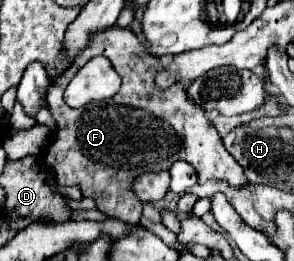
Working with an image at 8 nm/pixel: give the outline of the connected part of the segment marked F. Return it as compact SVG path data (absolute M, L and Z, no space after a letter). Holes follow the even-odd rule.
M106 27L90 39L90 45L78 53L72 66L65 71L59 80L48 91L47 102L49 111L55 121L58 121L56 135L48 147L48 153L54 157L54 175L58 179L58 185L66 187L80 187L84 197L92 197L96 203L96 209L104 215L110 215L114 219L120 219L130 225L138 225L142 219L142 201L136 197L132 191L132 181L134 177L146 173L146 171L168 171L174 161L188 161L196 173L200 175L200 183L206 181L228 181L234 187L246 185L246 175L238 161L226 151L222 137L218 135L216 127L208 121L206 113L198 105L190 105L186 91L182 85L172 85L170 89L158 89L154 85L156 73L162 69L160 59L152 57L146 53L146 47L138 41L138 37L126 29L126 27ZM102 55L108 57L122 77L122 89L104 101L88 103L84 109L72 109L64 103L65 88L72 80L74 75L88 62L92 57Z

